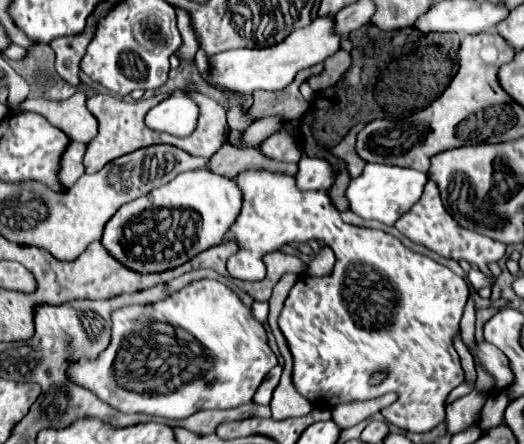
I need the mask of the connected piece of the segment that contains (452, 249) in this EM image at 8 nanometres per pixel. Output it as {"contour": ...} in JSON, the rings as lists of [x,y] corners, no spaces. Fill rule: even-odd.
{"contour":[[[431,178],[427,180],[425,192],[423,192],[423,196],[419,198],[419,202],[395,222],[395,228],[397,228],[403,236],[407,236],[409,240],[413,240],[413,242],[417,242],[417,244],[423,244],[425,248],[437,252],[437,254],[443,256],[443,258],[451,258],[451,260],[457,260],[457,262],[459,262],[459,260],[467,260],[467,262],[471,262],[471,264],[477,264],[477,266],[479,266],[483,272],[487,272],[487,274],[489,274],[487,264],[489,264],[489,262],[497,262],[497,260],[505,254],[505,246],[503,246],[501,242],[495,242],[495,240],[487,238],[487,236],[477,234],[477,232],[465,230],[465,228],[461,228],[461,226],[449,216],[449,212],[445,210],[443,202],[441,202],[439,188],[437,188],[437,184],[435,184]]]}

